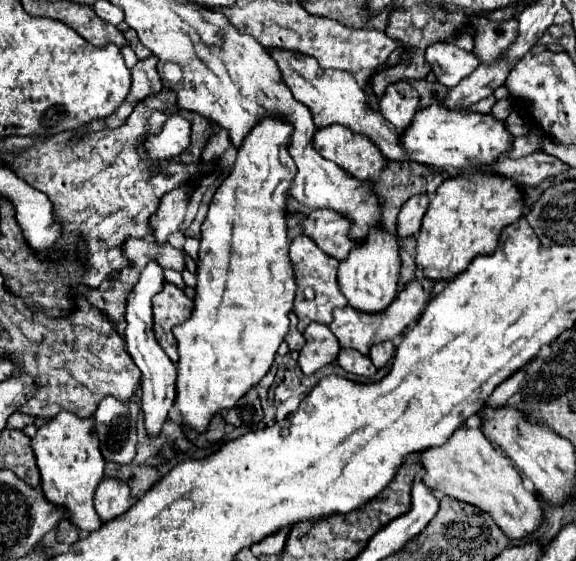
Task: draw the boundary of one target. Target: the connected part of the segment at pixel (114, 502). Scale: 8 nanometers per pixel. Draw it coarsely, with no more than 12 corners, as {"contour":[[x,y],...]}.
{"contour":[[103,478],[95,490],[95,510],[103,522],[131,506],[129,486]]}

